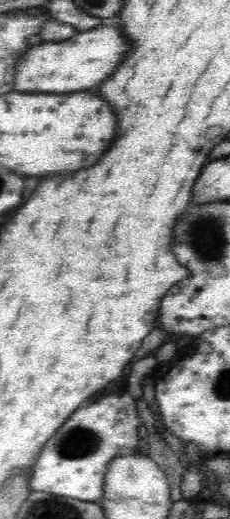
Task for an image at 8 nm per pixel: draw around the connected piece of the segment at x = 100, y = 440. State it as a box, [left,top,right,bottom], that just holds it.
[29,393,144,503]

